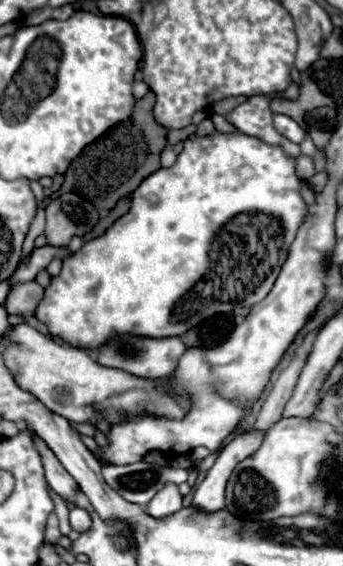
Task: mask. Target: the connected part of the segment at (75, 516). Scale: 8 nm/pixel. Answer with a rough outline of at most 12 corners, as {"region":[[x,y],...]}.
{"region":[[82,508],[70,510],[70,526],[76,532],[90,528],[90,516]]}

